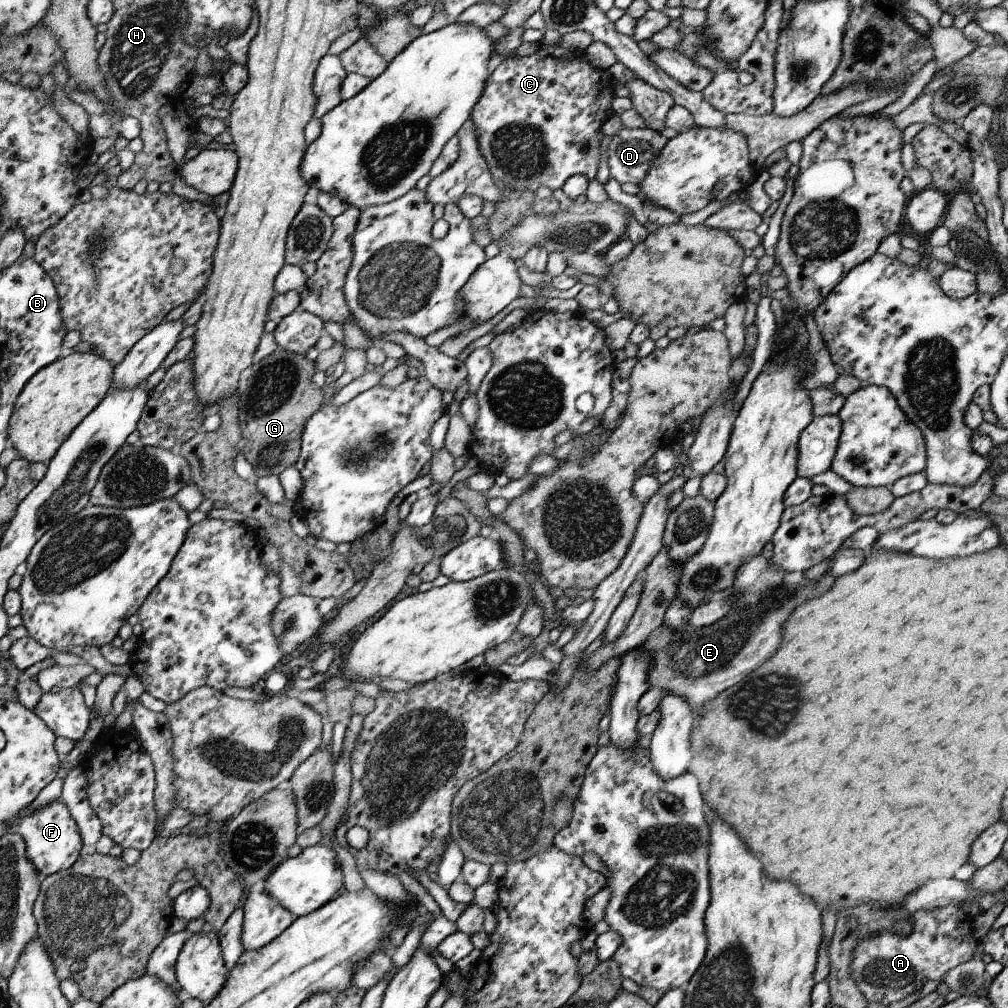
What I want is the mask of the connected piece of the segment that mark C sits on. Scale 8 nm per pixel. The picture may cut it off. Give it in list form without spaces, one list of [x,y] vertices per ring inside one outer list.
[[[541,44],[538,51],[528,57],[514,54],[500,61],[487,80],[472,114],[481,154],[495,182],[513,191],[532,191],[535,194],[542,185],[552,191],[562,187],[574,174],[592,180],[600,160],[598,147],[604,136],[601,128],[614,114],[611,102],[615,98],[616,83],[610,77],[608,70],[592,68],[583,51],[573,51],[560,44]]]

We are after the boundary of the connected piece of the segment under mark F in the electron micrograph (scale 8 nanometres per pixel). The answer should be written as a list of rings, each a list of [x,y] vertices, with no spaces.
[[[60,798],[39,808],[30,805],[20,811],[15,818],[8,819],[5,824],[6,834],[16,833],[24,839],[25,854],[29,856],[29,861],[39,872],[40,878],[66,870],[78,862],[83,840],[80,840],[79,827],[70,809]]]

